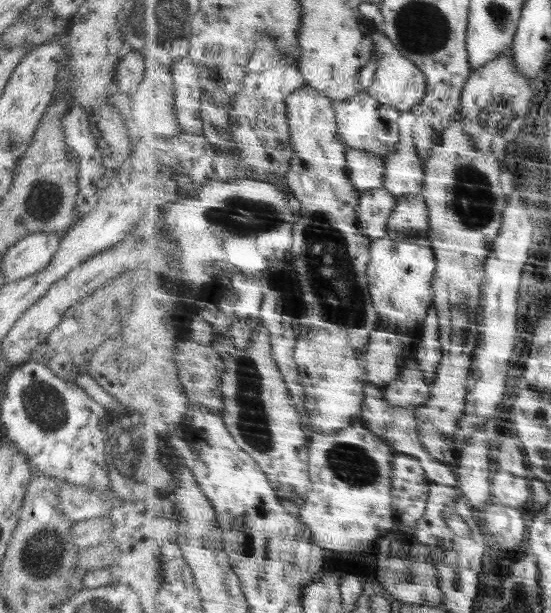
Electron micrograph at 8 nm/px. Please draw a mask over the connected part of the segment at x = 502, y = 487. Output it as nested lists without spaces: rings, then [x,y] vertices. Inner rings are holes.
[[[502,470],[496,474],[492,490],[494,490],[494,496],[498,496],[504,504],[522,506],[532,496],[532,480]]]

